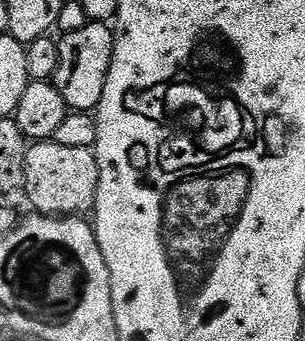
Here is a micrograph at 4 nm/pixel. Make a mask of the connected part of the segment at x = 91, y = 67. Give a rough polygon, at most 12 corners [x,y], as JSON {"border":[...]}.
{"border":[[113,27],[59,39],[54,84],[69,111],[95,111],[114,56]]}

